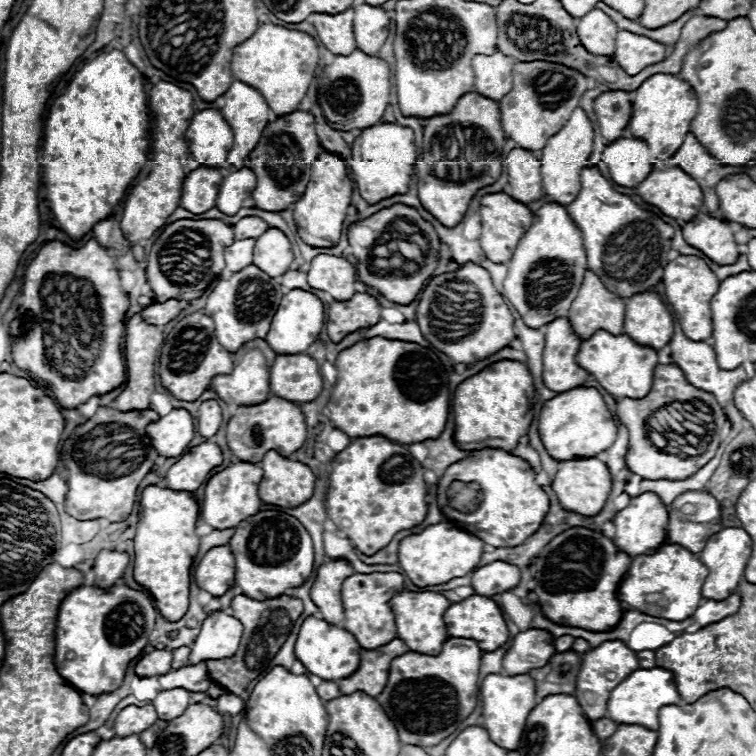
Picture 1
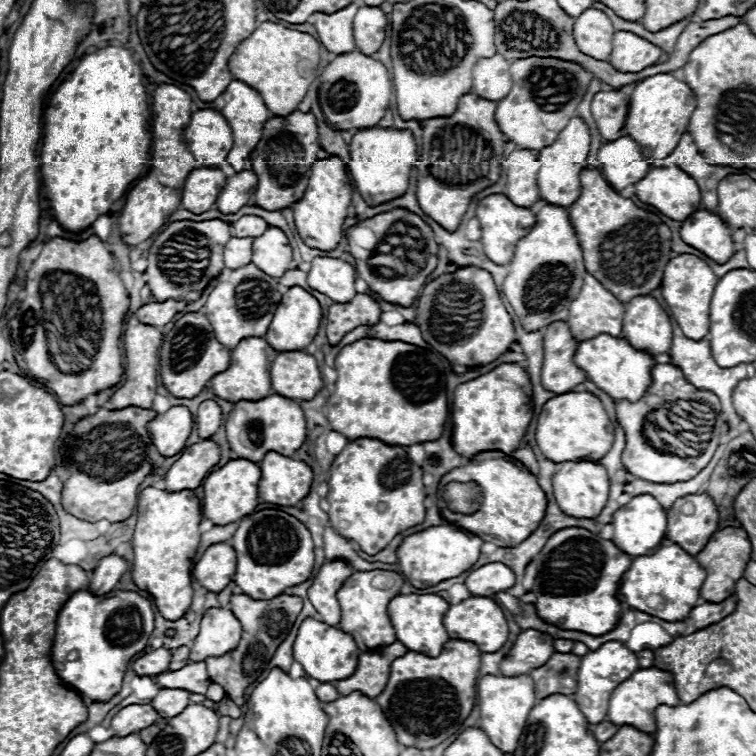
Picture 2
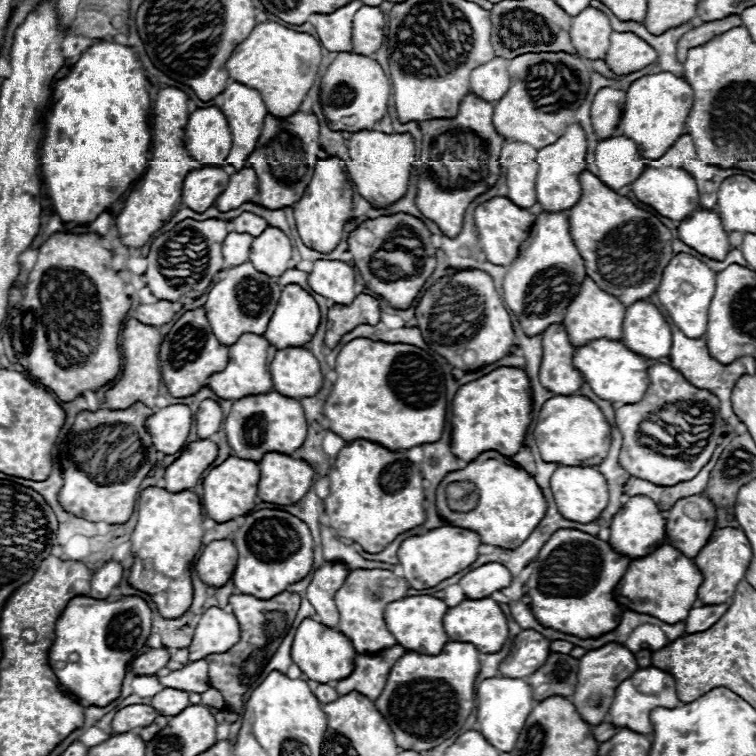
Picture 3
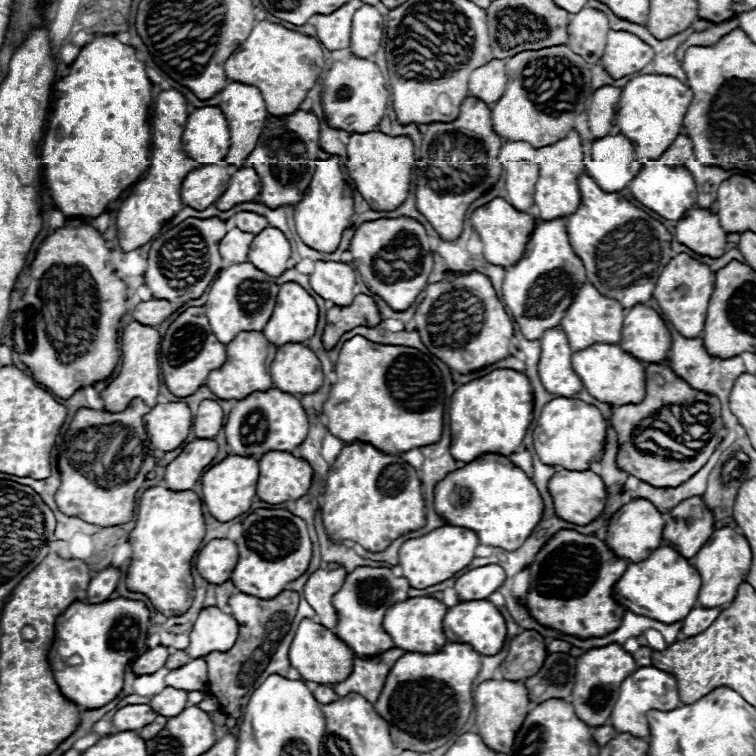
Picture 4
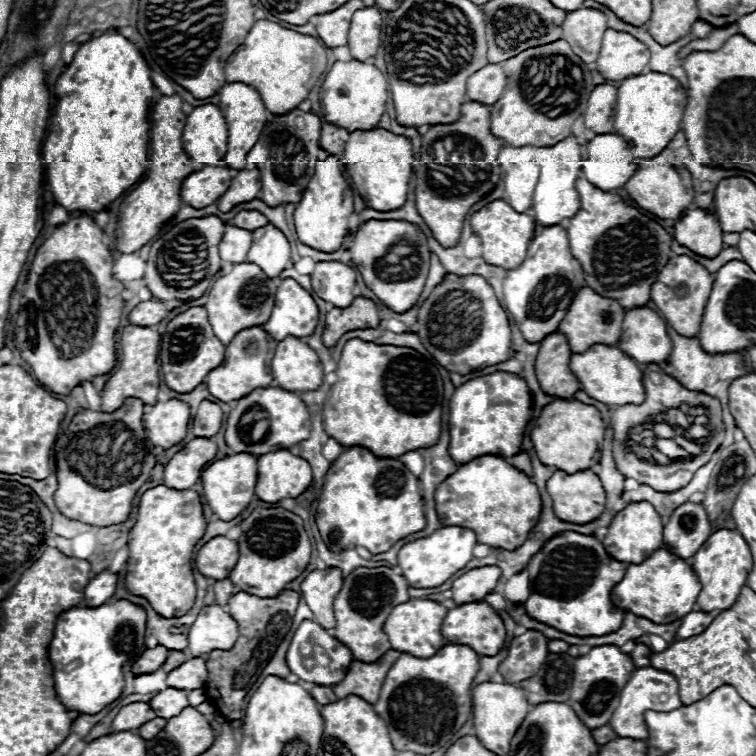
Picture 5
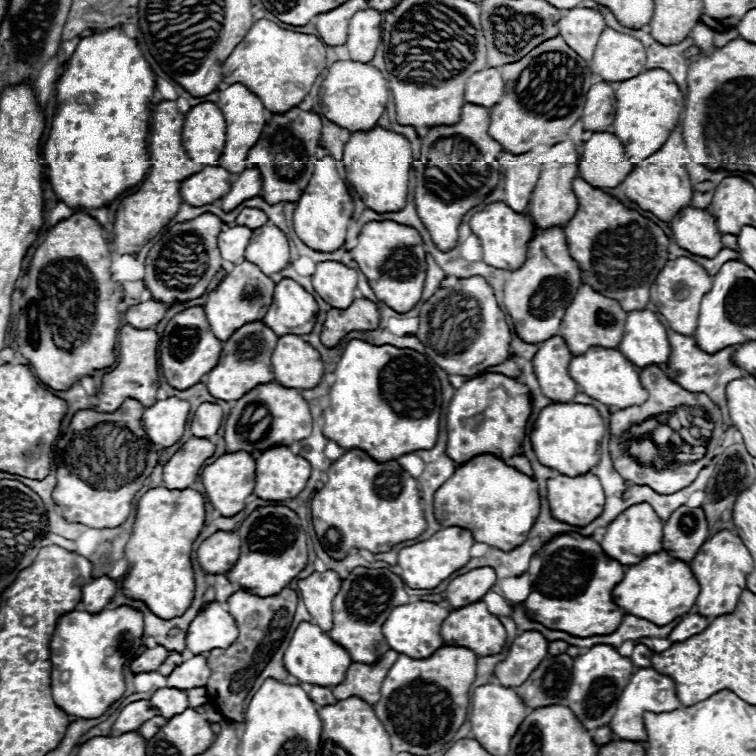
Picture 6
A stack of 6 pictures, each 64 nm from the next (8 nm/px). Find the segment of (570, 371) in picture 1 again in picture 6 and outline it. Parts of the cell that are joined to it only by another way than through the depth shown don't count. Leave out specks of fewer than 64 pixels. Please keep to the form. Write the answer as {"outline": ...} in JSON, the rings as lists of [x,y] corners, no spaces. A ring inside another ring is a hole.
{"outline":[[[552,336],[540,344],[532,364],[542,394],[554,402],[570,402],[578,392],[578,384],[568,374],[572,352],[562,336]]]}

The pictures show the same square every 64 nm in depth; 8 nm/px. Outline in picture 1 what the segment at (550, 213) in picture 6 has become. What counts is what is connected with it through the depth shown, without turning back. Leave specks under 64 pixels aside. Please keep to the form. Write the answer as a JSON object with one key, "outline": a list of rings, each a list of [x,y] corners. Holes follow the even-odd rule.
{"outline":[[[578,106],[568,122],[548,140],[546,148],[540,152],[542,158],[542,186],[544,192],[552,198],[552,202],[558,204],[570,204],[580,190],[580,172],[588,166],[588,158],[592,152],[592,144],[594,144],[594,126],[590,122],[590,118],[586,116],[586,112]]]}

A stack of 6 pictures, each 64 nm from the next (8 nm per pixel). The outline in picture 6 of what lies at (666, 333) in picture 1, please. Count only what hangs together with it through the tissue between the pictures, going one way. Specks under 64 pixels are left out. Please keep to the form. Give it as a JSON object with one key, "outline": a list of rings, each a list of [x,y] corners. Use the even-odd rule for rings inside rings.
{"outline":[[[650,310],[628,312],[618,350],[640,368],[650,366],[650,362],[664,364],[670,358],[670,342],[664,324]]]}

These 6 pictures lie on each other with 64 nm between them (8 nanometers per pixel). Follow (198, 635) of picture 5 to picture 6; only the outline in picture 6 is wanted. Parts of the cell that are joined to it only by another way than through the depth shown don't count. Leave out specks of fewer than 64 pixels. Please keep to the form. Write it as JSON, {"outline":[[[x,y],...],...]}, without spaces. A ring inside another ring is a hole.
{"outline":[[[220,602],[206,604],[194,622],[188,626],[186,648],[192,654],[202,654],[214,648],[228,648],[238,638],[236,620]]]}

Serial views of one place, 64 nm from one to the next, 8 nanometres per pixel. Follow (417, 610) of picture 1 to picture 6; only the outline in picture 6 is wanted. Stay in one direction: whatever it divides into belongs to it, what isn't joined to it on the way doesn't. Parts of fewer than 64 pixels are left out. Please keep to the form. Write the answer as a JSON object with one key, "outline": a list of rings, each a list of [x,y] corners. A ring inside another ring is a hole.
{"outline":[[[418,600],[412,604],[402,604],[390,612],[390,618],[382,626],[382,634],[388,642],[388,646],[392,650],[396,650],[398,654],[406,654],[410,658],[422,660],[422,658],[432,656],[438,648],[444,646],[442,638],[440,638],[440,626],[442,626],[442,618],[446,618],[448,612],[450,612],[448,608],[444,608],[436,602]],[[418,646],[426,646],[426,648],[418,648]]]}

